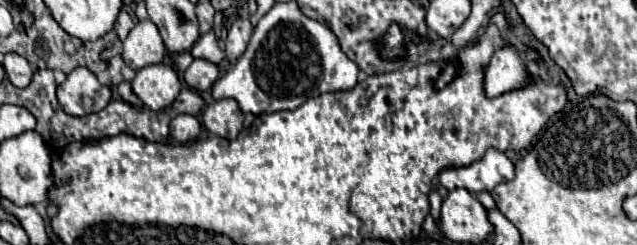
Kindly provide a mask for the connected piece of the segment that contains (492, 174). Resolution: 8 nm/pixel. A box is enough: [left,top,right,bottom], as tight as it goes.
[439,149,515,193]

